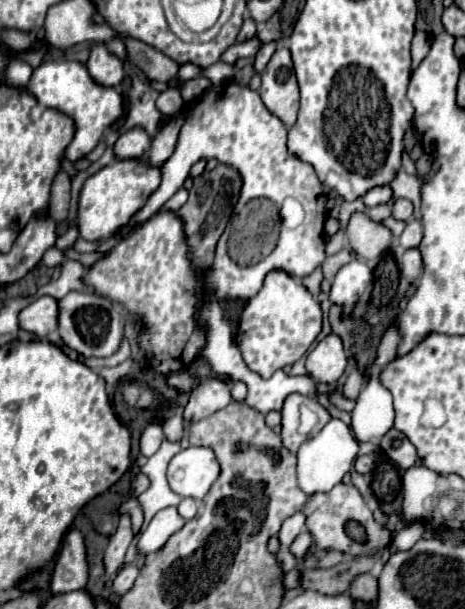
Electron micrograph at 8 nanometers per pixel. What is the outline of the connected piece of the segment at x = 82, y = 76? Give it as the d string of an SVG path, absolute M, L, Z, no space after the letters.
M51 60L51 62L41 64L39 68L33 70L33 76L27 84L27 90L37 98L37 102L41 106L57 108L59 112L63 112L75 120L77 132L65 152L65 158L71 162L87 156L103 140L105 130L117 118L121 118L121 114L125 112L123 94L117 92L115 88L105 88L105 86L97 84L91 78L91 74L87 72L87 66L77 60L59 60L59 62Z

